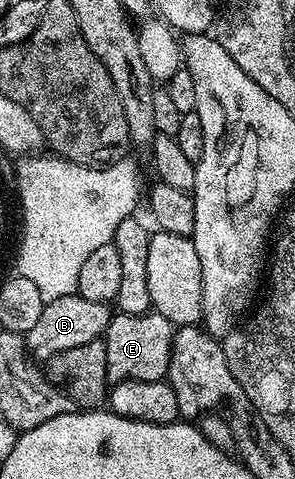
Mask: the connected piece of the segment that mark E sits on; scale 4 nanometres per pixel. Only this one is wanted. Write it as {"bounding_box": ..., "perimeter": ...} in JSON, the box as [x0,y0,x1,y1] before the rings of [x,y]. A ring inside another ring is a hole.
{"bounding_box":[104,312,175,383],"perimeter":[[[153,312],[149,314],[115,313],[104,335],[108,356],[108,383],[123,382],[129,378],[163,381],[170,367],[175,329],[164,316]]]}

